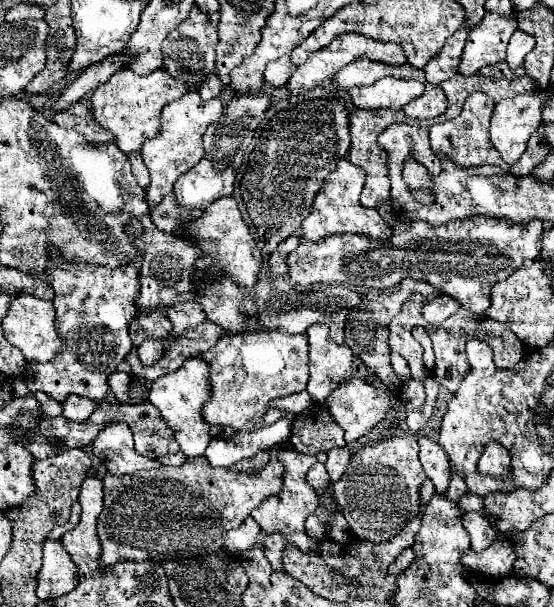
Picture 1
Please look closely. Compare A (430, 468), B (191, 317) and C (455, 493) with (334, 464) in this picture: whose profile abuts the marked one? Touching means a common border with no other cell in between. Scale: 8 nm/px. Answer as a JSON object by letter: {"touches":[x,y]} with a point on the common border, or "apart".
{"A":"apart","B":"apart","C":"apart"}

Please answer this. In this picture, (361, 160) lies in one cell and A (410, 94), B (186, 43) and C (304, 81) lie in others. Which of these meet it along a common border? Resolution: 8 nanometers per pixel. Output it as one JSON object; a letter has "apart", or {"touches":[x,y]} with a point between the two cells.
{"A":{"touches":[377,107]},"B":"apart","C":"apart"}

